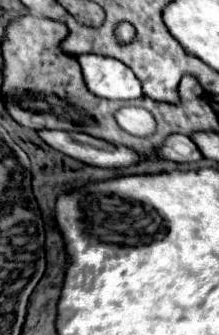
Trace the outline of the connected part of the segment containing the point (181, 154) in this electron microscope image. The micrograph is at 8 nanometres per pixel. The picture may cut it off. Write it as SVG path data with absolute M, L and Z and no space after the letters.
M173 133L165 139L165 143L161 145L157 157L177 161L177 163L191 163L191 161L199 161L201 153L189 137L181 135L181 133Z

